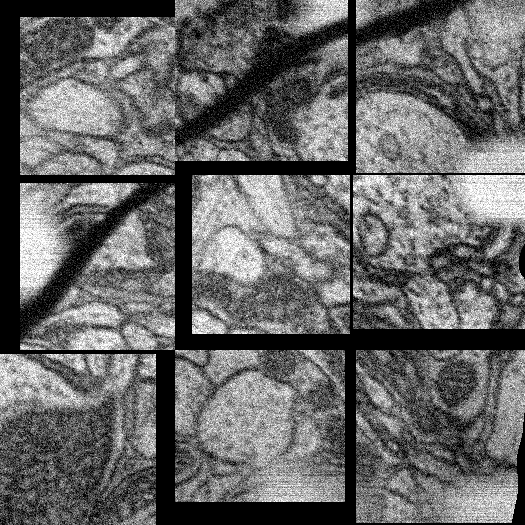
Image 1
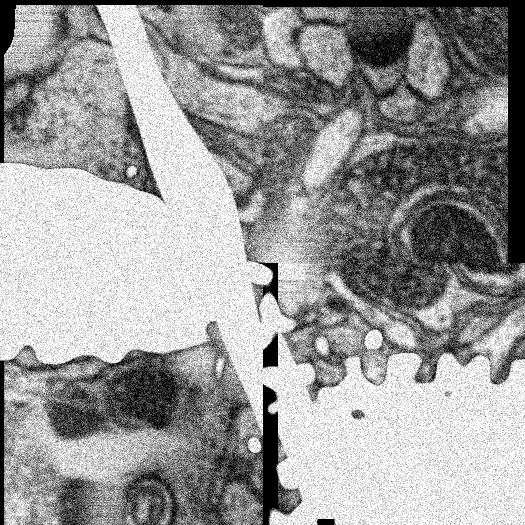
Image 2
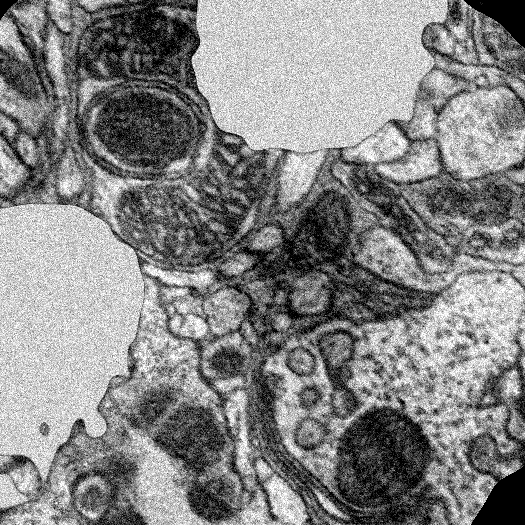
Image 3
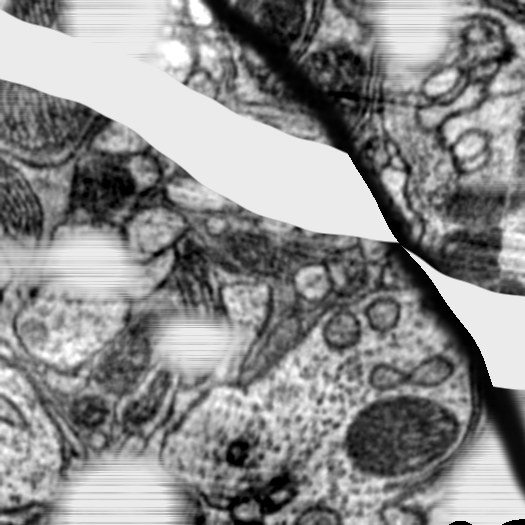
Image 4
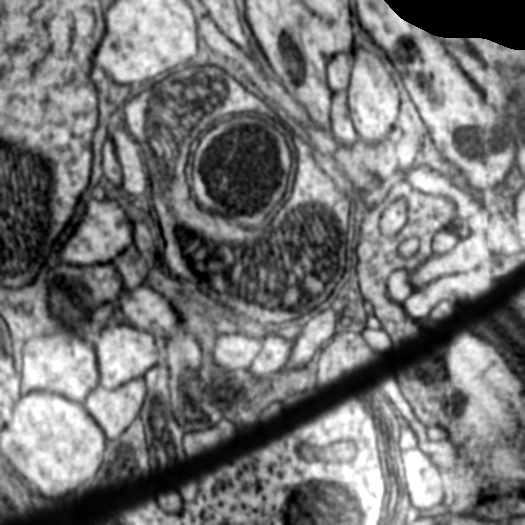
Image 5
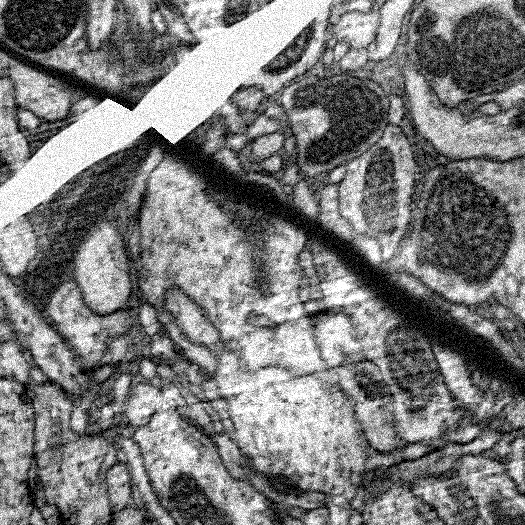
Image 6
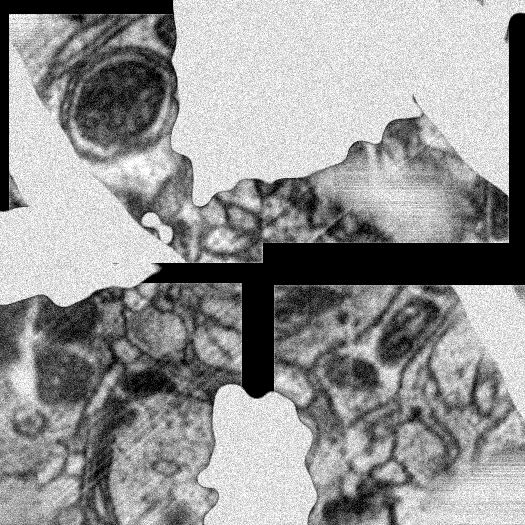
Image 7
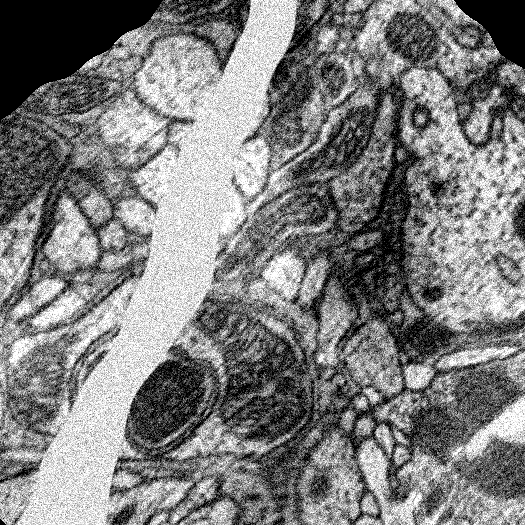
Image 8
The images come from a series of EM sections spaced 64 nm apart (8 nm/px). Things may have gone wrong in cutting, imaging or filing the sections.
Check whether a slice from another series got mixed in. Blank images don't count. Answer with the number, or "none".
6

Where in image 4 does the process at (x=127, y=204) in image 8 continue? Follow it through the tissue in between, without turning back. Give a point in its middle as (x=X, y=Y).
(x=189, y=194)

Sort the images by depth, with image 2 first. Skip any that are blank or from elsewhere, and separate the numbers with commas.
2, 3, 4, 5, 8, 7, 1

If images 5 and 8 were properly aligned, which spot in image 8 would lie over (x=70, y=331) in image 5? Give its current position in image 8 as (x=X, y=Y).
(x=114, y=153)

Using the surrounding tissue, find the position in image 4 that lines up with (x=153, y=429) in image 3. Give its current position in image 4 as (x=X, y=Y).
(x=491, y=221)

